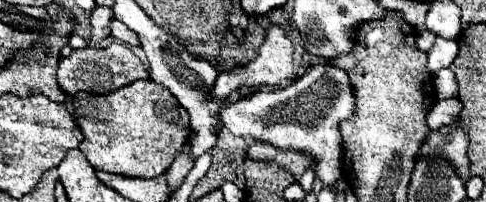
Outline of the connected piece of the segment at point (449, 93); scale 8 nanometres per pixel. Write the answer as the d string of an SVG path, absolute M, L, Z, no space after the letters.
M449 68L439 70L433 79L437 98L457 98L457 80Z

